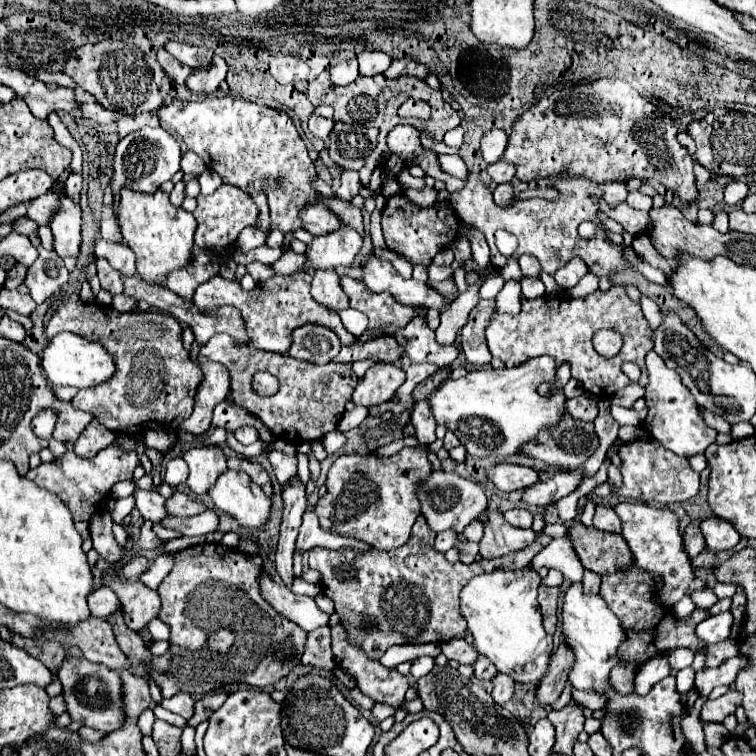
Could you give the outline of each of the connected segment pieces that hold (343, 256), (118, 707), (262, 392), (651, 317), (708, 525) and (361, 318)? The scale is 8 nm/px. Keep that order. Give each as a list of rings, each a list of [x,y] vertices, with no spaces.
[[[341,223],[337,231],[313,237],[311,249],[307,251],[309,261],[305,265],[305,271],[309,271],[309,267],[311,269],[351,267],[361,245],[363,245],[363,237],[353,227],[347,227],[345,223]]]
[[[67,653],[57,671],[57,677],[63,685],[67,713],[73,721],[79,721],[101,733],[111,733],[123,727],[123,683],[117,671],[99,663],[91,663],[85,657],[73,657]]]
[[[260,371],[253,376],[251,387],[259,397],[269,397],[279,391],[279,382],[269,372]]]
[[[641,295],[641,301],[639,303],[641,303],[641,311],[643,311],[645,319],[649,321],[649,325],[651,327],[657,327],[661,323],[661,309],[657,307],[657,303],[653,299],[645,297],[645,295]]]
[[[709,517],[703,519],[701,523],[701,533],[705,535],[707,547],[713,551],[727,551],[735,547],[741,539],[741,535],[735,531],[735,527],[719,517]]]
[[[349,307],[343,311],[337,311],[337,315],[341,317],[347,331],[351,331],[351,335],[355,335],[355,337],[359,337],[367,329],[367,317],[361,311],[355,311]]]

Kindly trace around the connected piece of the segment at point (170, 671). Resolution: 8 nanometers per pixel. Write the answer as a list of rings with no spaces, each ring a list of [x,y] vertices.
[[[199,543],[173,553],[173,557],[173,569],[157,589],[161,597],[157,619],[169,625],[169,651],[155,657],[155,675],[151,675],[151,679],[159,679],[163,699],[171,699],[179,691],[205,695],[231,683],[265,689],[275,685],[281,677],[287,677],[289,671],[301,663],[307,633],[289,619],[283,619],[283,615],[263,599],[259,591],[259,575],[263,573],[261,555],[251,559],[239,549],[223,547],[219,543]]]

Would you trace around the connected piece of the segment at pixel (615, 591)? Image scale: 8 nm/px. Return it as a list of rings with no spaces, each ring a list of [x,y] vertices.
[[[631,567],[631,571],[617,571],[615,575],[601,575],[601,591],[599,595],[605,599],[605,603],[611,607],[611,611],[619,617],[621,627],[627,635],[627,641],[623,641],[623,647],[619,649],[619,667],[613,667],[611,671],[611,687],[617,691],[629,695],[633,691],[633,679],[641,665],[649,661],[651,657],[665,655],[671,649],[685,647],[691,649],[693,653],[703,651],[705,653],[705,667],[719,667],[723,661],[737,657],[739,655],[739,645],[735,641],[723,641],[715,645],[703,643],[695,635],[697,623],[709,617],[707,609],[695,609],[691,615],[677,619],[671,611],[671,607],[665,607],[657,599],[657,591],[661,589],[661,581],[657,581],[649,571],[641,567]]]

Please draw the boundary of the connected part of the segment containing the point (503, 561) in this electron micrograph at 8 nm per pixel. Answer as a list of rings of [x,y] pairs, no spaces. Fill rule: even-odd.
[[[419,515],[409,541],[399,549],[357,551],[351,547],[313,547],[309,551],[309,567],[321,573],[323,593],[335,601],[335,611],[339,613],[341,623],[345,623],[349,637],[363,647],[369,659],[379,661],[393,645],[445,643],[453,637],[463,639],[467,625],[459,615],[461,589],[479,573],[495,569],[525,569],[531,559],[551,543],[549,535],[537,535],[523,551],[463,565],[449,563],[443,553],[437,553],[433,549],[433,539],[435,533]],[[363,623],[371,623],[371,627],[363,627]]]

